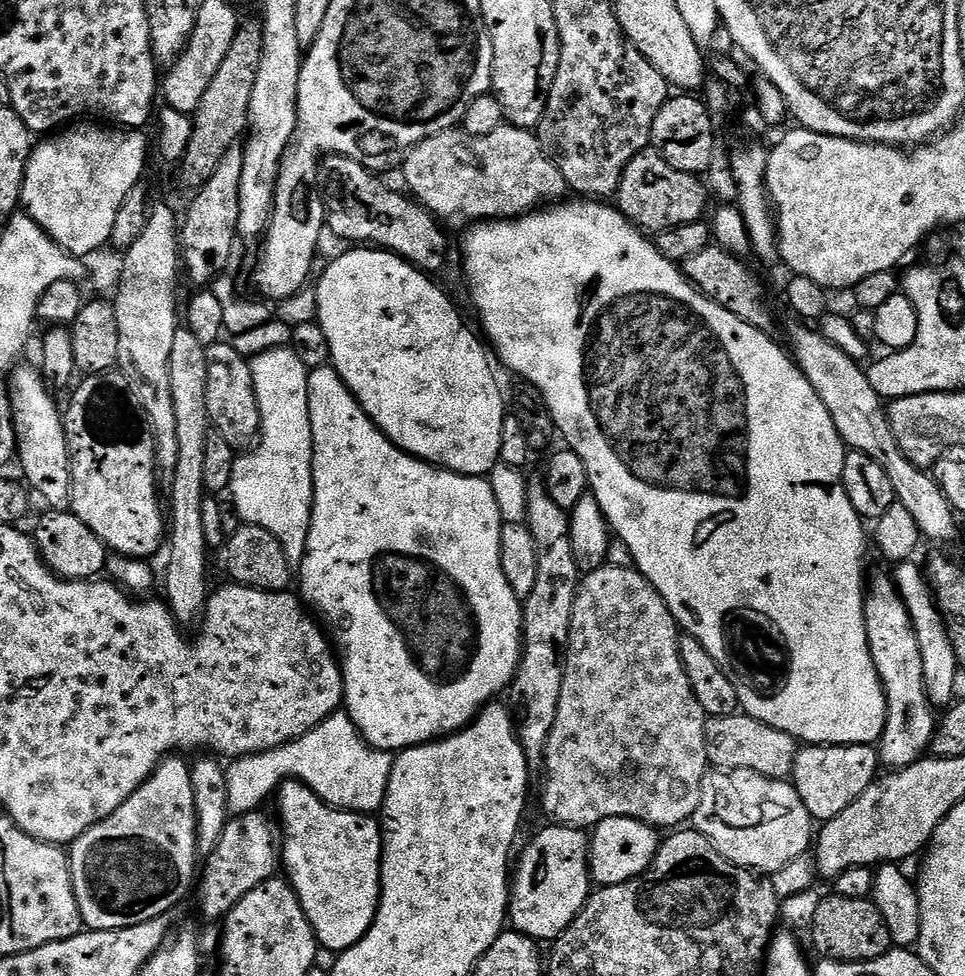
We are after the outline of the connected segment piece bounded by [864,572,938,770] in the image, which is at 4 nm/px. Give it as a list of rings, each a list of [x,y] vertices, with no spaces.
[[[876,572],[867,577],[866,595],[864,598],[864,625],[866,626],[866,638],[870,646],[870,654],[874,658],[874,666],[878,670],[878,678],[884,687],[884,697],[888,713],[884,723],[884,732],[878,741],[880,763],[885,769],[895,770],[910,766],[916,760],[921,759],[929,751],[932,743],[932,735],[936,733],[938,723],[934,706],[928,701],[928,695],[924,689],[924,675],[922,674],[922,650],[918,646],[918,634],[912,625],[912,619],[908,613],[908,607],[902,597],[900,589],[896,587],[895,579],[884,572]]]

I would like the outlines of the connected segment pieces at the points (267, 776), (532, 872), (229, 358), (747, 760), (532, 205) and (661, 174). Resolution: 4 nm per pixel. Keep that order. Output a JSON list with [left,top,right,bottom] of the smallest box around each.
[[224,710,393,816],[510,823,594,942],[206,342,260,452],[704,714,798,780],[403,122,569,221],[614,146,708,234]]

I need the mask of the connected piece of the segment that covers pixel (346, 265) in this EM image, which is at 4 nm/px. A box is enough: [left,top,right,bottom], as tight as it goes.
[314,246,506,477]

